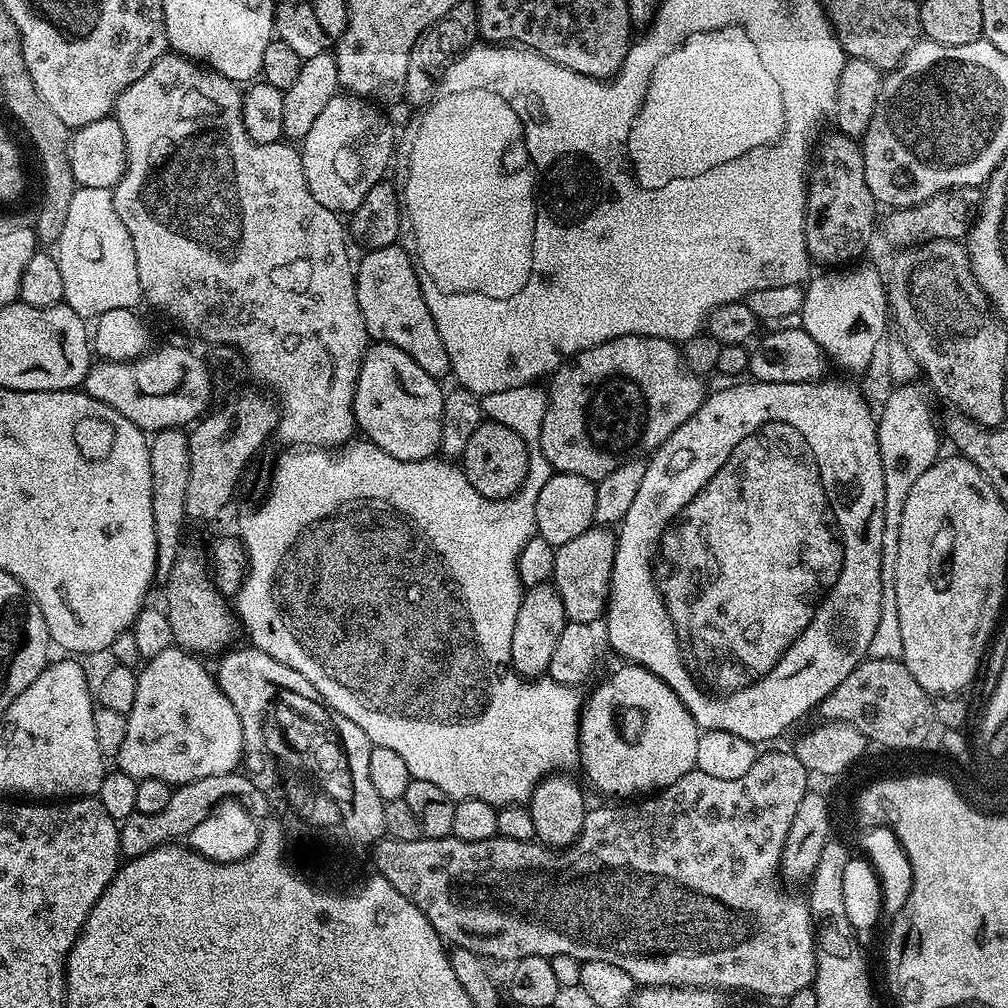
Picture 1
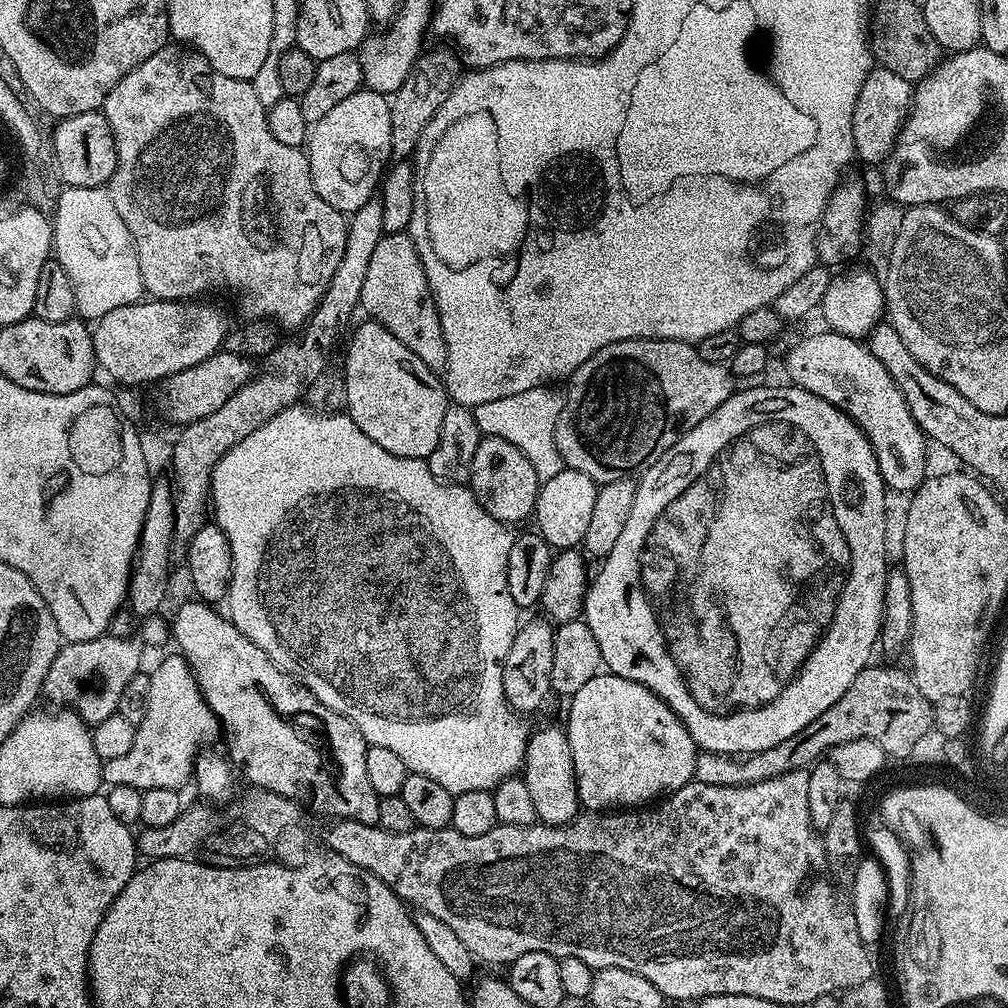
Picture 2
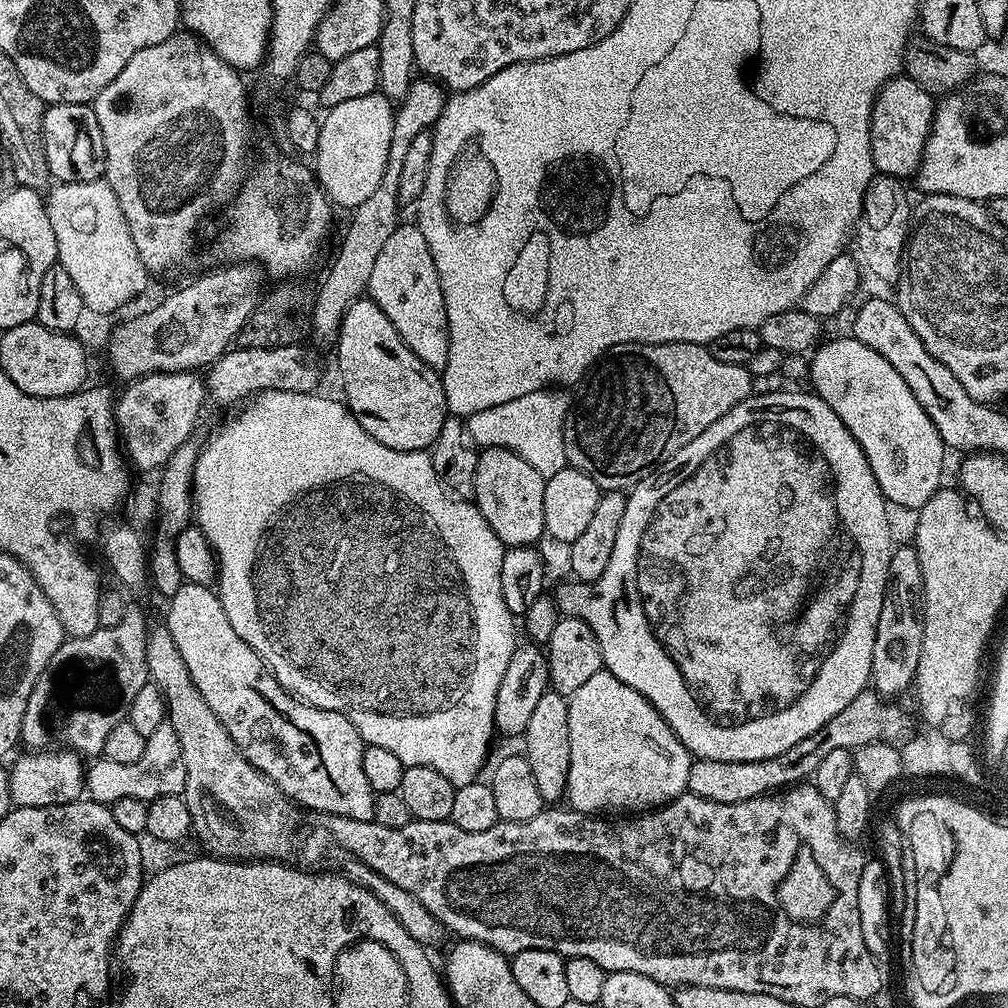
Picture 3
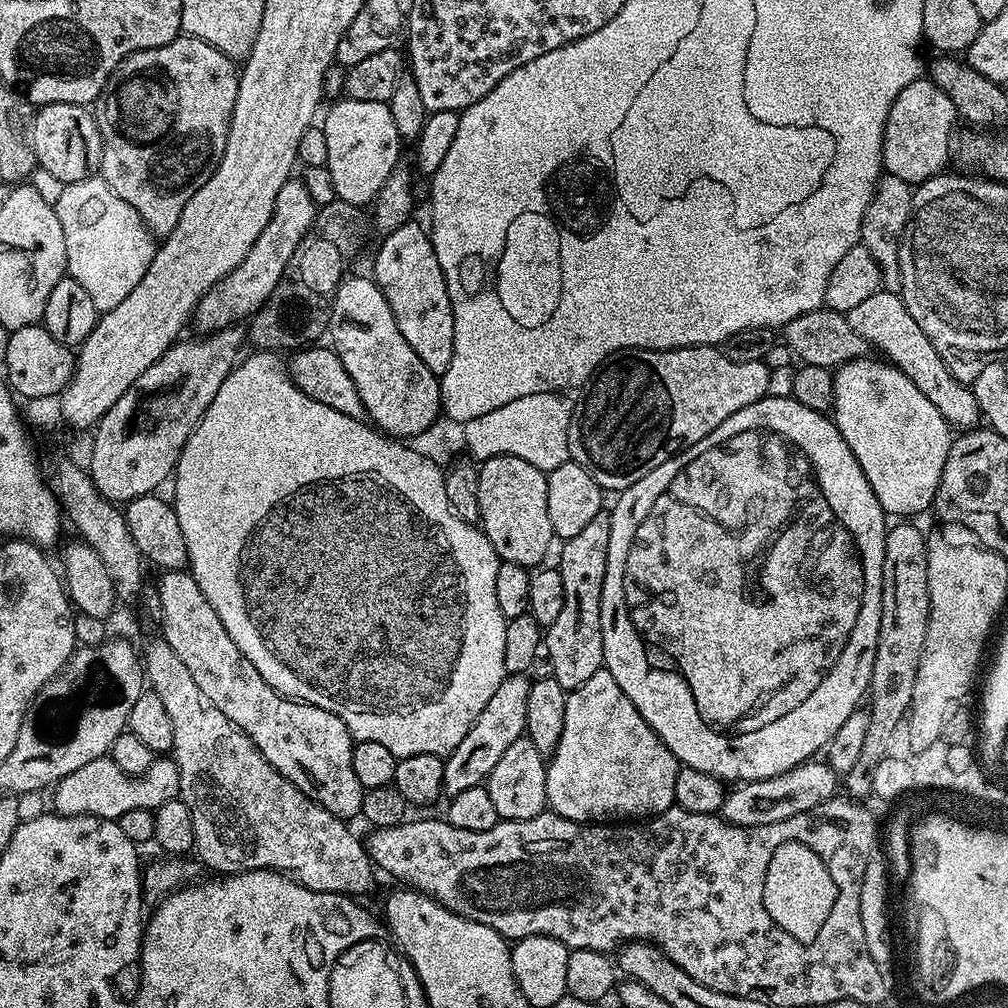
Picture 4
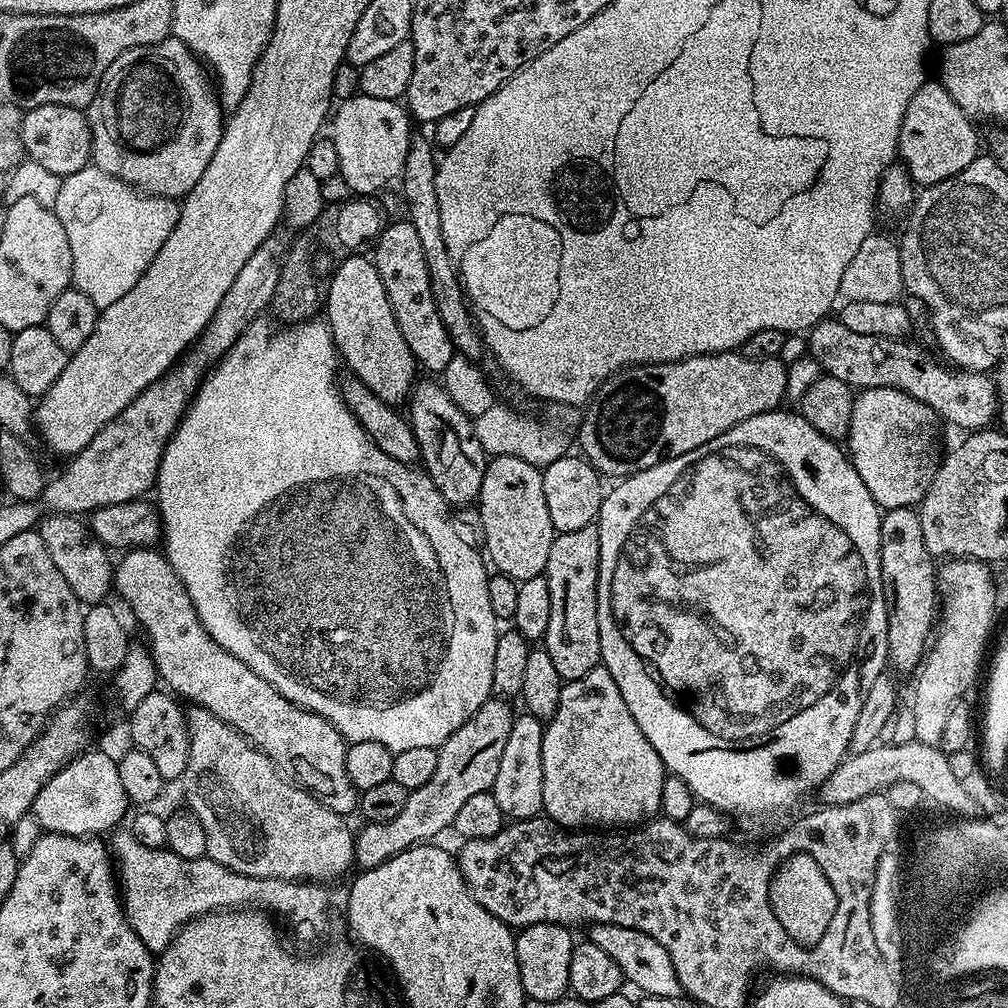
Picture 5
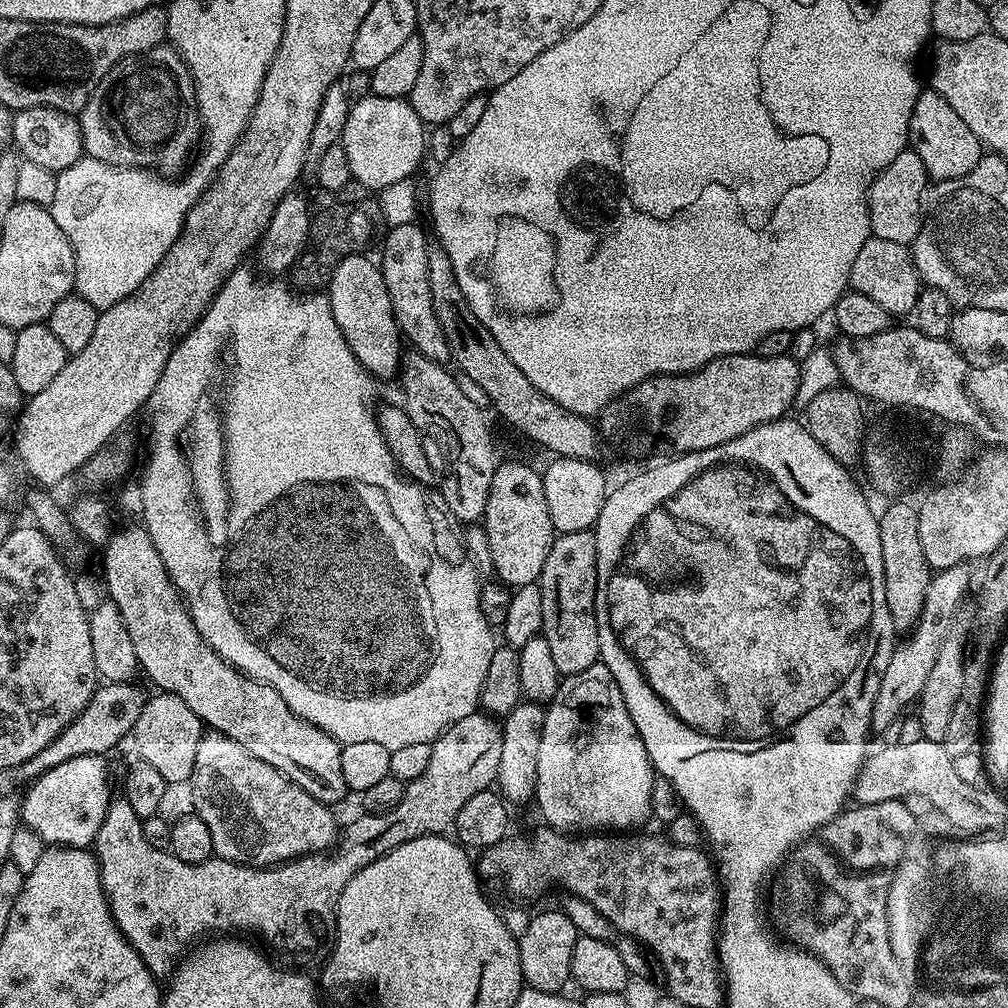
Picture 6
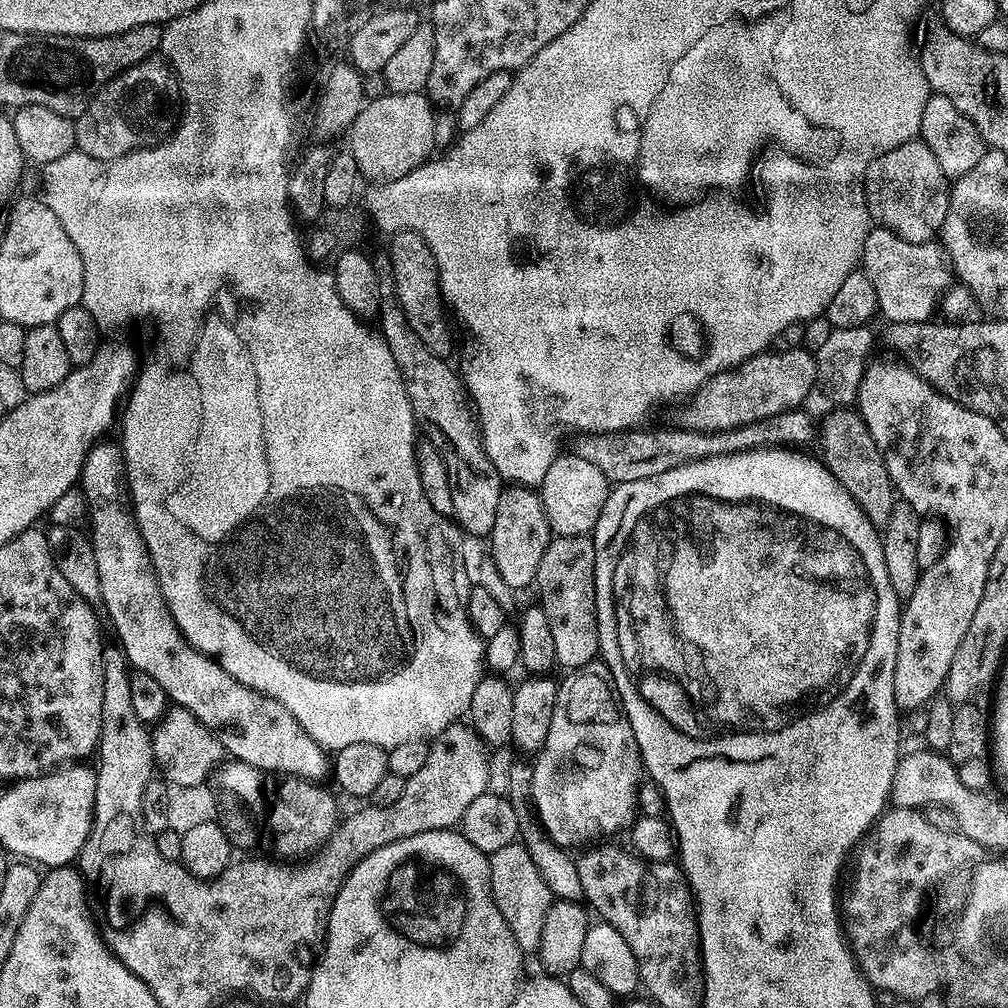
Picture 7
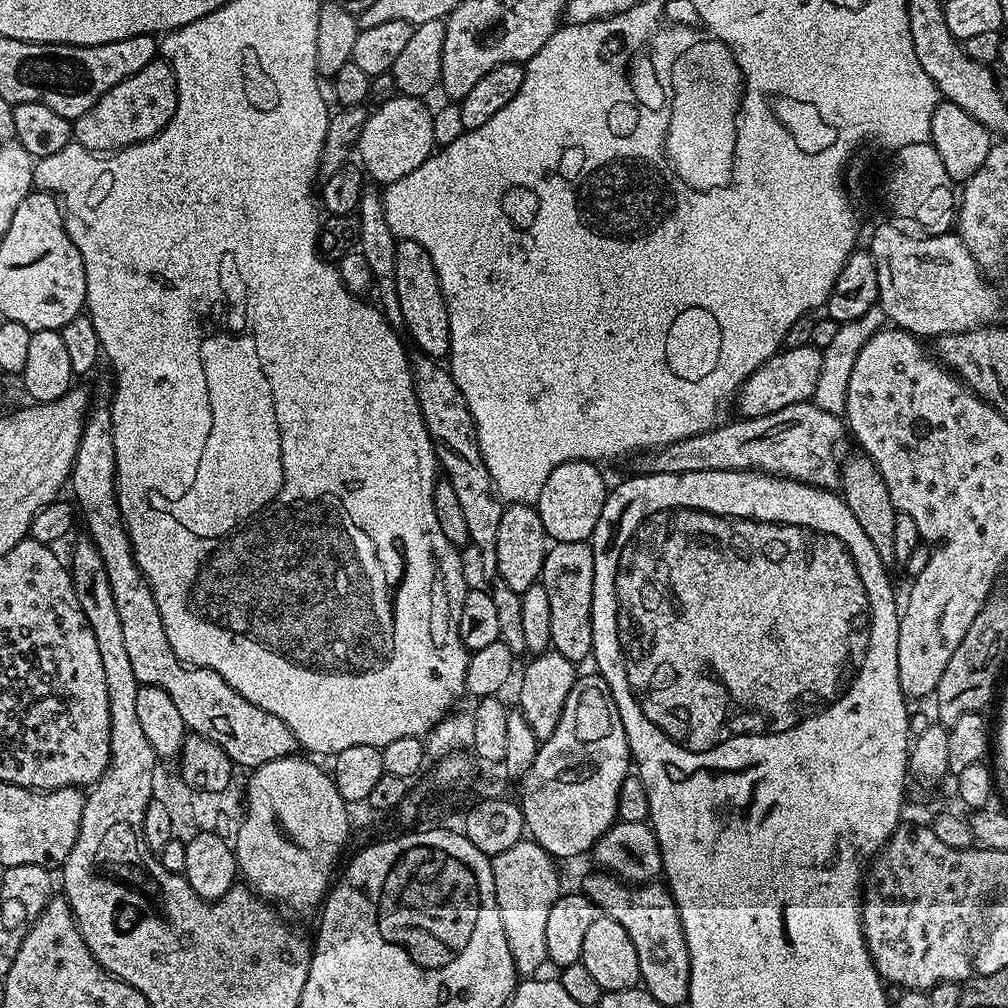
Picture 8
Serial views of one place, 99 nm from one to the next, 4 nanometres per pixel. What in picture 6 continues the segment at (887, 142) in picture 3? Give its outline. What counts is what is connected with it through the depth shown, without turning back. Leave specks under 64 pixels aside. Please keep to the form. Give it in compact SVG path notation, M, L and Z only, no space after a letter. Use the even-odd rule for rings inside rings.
M931 90L921 91L918 102L914 102L914 114L910 114L908 123L908 143L922 158L929 177L936 182L970 174L982 157L982 145L974 130L962 122L962 117L942 94Z

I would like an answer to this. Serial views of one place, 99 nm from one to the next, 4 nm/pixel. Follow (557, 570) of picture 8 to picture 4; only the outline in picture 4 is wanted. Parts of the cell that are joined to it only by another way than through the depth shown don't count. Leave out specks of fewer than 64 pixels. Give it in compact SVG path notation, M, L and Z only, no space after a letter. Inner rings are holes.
M601 510L598 514L594 514L594 519L578 534L574 534L574 538L563 541L559 546L560 548L560 563L558 569L562 576L562 585L565 587L565 601L562 605L562 610L559 611L558 618L556 618L552 625L546 628L546 635L543 637L542 644L546 649L546 656L548 652L548 664L550 667L550 675L558 682L558 686L562 686L566 690L571 690L582 686L582 682L587 682L593 674L599 669L604 667L604 647L602 646L602 618L600 617L600 591L604 585L604 575L606 574L606 558L610 554L610 522L612 521L611 515L607 511Z

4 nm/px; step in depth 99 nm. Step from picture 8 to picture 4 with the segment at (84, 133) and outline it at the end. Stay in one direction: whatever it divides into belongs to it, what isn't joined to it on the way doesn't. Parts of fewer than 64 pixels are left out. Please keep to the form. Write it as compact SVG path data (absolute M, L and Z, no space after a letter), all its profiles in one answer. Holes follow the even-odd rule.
M181 34L175 36L166 46L147 48L126 57L116 67L116 71L112 73L107 86L100 93L99 100L95 101L94 115L102 138L102 158L98 169L99 175L108 183L108 188L114 190L114 194L118 194L118 198L122 198L130 206L134 206L134 210L138 210L138 214L144 219L144 224L153 237L163 238L168 236L170 230L174 230L174 226L178 226L178 218L182 214L186 202L216 171L216 163L222 158L226 146L239 81L237 65L225 52L210 46L210 42L206 42L202 38Z

